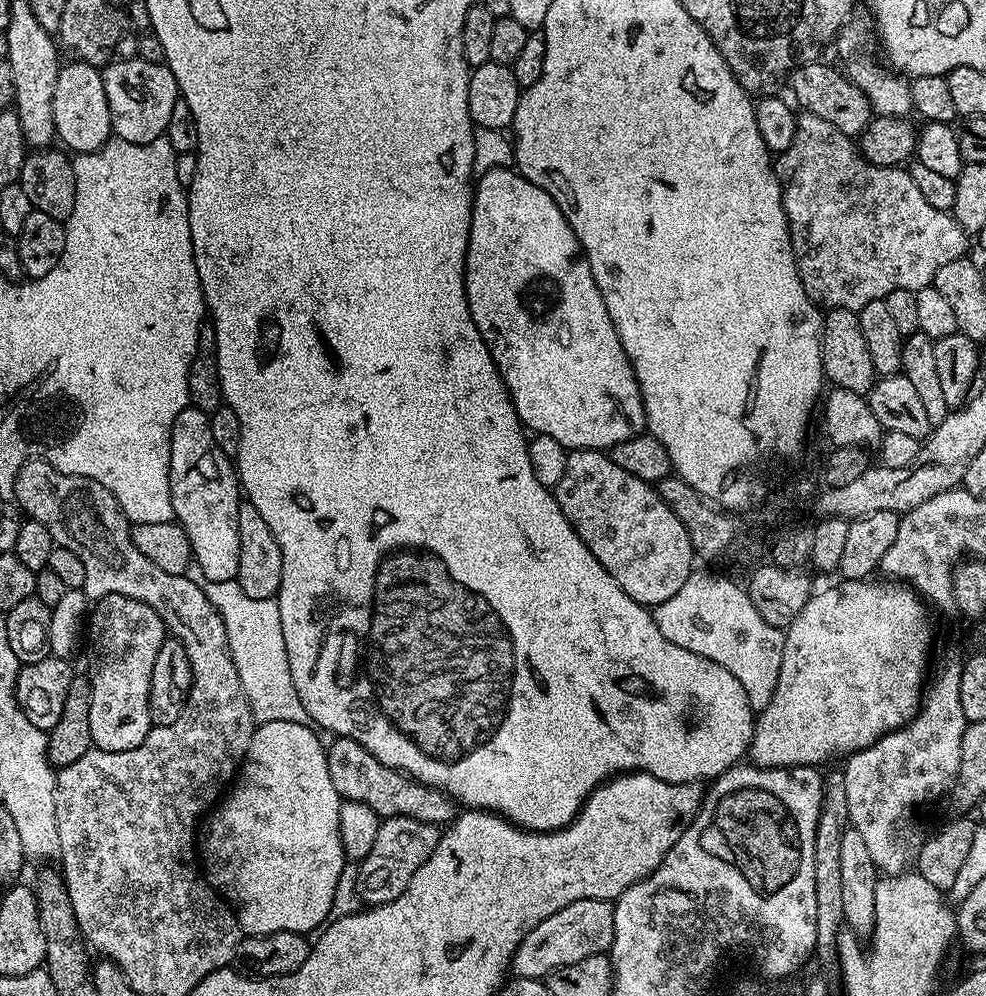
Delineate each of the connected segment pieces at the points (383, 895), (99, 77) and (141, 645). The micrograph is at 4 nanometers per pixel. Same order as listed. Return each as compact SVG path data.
M390 816L381 819L378 838L374 838L374 847L366 859L359 861L357 870L357 886L359 903L364 906L375 906L394 902L406 886L410 886L410 878L414 878L414 870L434 854L434 846L438 846L441 829L434 824L418 822L418 818L409 816Z
M83 62L65 63L54 90L54 126L59 143L69 153L96 152L113 135L110 106L101 69Z
M110 594L95 601L94 607L86 620L86 636L87 639L88 636L92 639L92 661L88 664L86 677L90 684L90 734L92 735L93 745L111 752L134 750L154 727L150 718L150 670L154 670L154 658L158 658L158 650L162 650L162 642L166 638L166 629L162 618L158 618L158 614L154 610L150 610L150 606L146 606L146 602L138 602L134 598L126 598L122 594Z

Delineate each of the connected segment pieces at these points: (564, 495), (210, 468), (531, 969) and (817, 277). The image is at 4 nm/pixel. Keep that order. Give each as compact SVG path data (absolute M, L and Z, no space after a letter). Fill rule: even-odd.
M581 448L569 451L566 471L562 473L562 482L558 482L554 495L562 514L566 514L578 538L586 542L590 554L598 558L610 578L614 578L614 582L618 582L618 586L622 586L622 590L626 590L634 602L655 606L666 602L666 598L674 598L674 594L682 590L686 578L690 578L694 570L690 534L686 534L686 526L678 522L674 510L662 502L653 485L622 470L622 466L615 464L611 455L600 450Z
M191 406L184 408L182 414L174 418L170 446L170 502L174 506L176 523L186 530L186 538L190 538L195 567L202 570L207 583L213 584L235 580L238 574L238 510L242 503L242 489L235 463L225 452L218 450L218 442L214 442L214 434L210 434L208 418L209 413Z
M586 898L578 902L570 902L562 910L550 914L530 934L522 938L522 942L516 947L516 953L512 956L511 971L522 980L539 980L552 975L555 969L562 966L574 966L574 962L582 962L582 958L590 958L607 953L612 946L614 938L614 904L610 900L595 900Z
M801 111L797 115L794 140L790 142L788 149L775 157L774 167L780 183L782 206L788 219L788 233L798 266L798 274L802 278L802 286L806 290L806 294L821 309L845 308L851 312L859 313L860 308L866 306L866 302L882 300L890 294L890 290L910 290L916 293L929 287L932 279L938 274L938 270L942 266L946 266L946 262L965 259L967 252L964 251L968 248L970 236L951 212L934 210L934 206L930 206L930 202L926 202L926 198L922 198L918 186L914 186L914 178L910 178L910 174L903 167L874 166L861 154L857 141L853 137L842 134L842 130L838 130L838 126L830 126L830 122L818 118L818 114Z

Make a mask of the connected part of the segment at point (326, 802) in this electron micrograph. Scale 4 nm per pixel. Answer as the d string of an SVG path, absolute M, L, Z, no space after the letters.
M257 723L230 791L211 809L208 825L207 820L203 825L204 836L202 828L198 840L202 875L234 909L244 936L279 932L312 934L331 917L338 878L346 863L338 822L341 803L330 780L328 753L309 725Z

